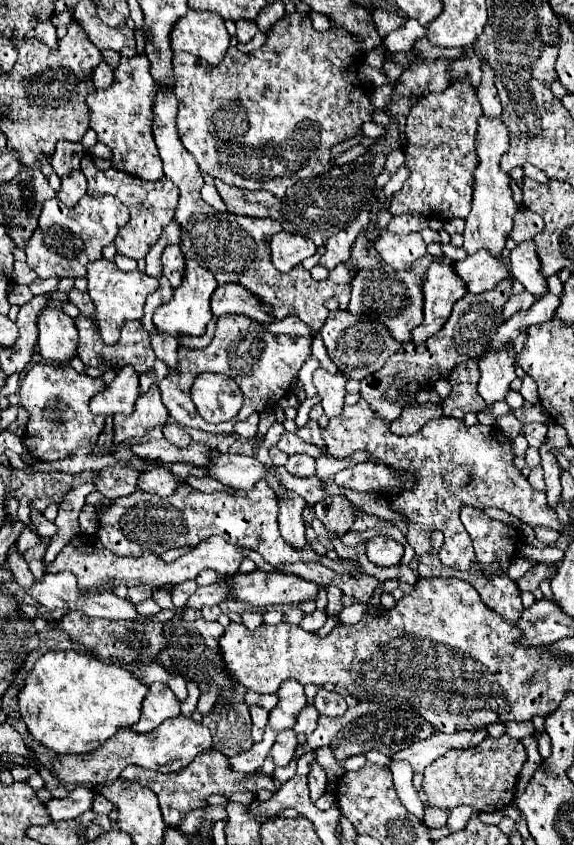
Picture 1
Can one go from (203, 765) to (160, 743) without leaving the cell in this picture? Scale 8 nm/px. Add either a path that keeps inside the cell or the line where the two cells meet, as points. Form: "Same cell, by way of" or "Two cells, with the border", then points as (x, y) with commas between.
Two cells, with the border (151, 770), (166, 774), (176, 773), (188, 767), (189, 763), (192, 763), (193, 759), (197, 758), (197, 755), (213, 748)

